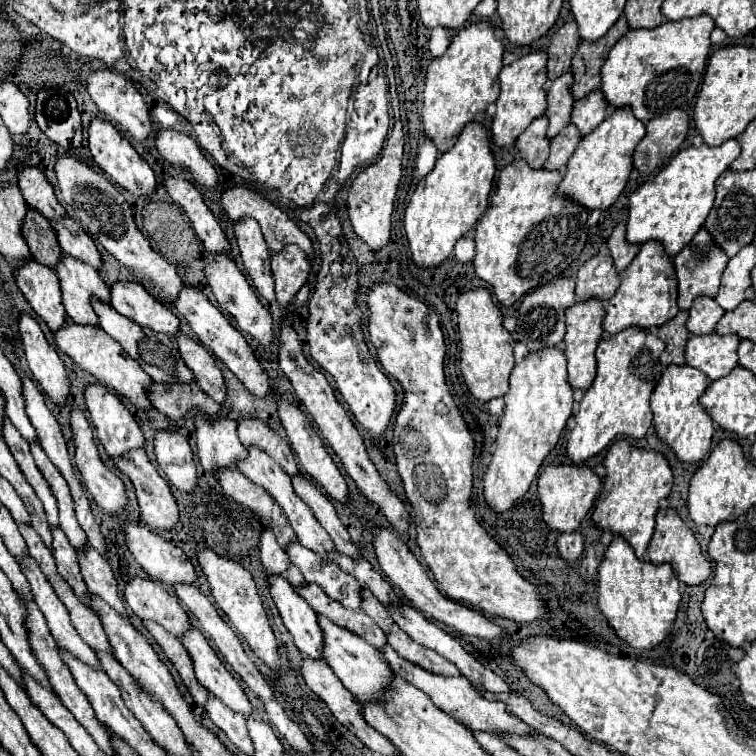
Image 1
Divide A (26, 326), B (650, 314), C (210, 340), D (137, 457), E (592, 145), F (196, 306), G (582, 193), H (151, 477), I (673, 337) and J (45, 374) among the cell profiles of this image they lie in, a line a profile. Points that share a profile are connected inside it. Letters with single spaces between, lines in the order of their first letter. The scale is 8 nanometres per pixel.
A J
B
C F
D H
E G
I

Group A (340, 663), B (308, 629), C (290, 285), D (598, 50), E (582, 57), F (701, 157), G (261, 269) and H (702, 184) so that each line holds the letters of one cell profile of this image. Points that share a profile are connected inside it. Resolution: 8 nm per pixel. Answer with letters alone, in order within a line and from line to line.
A
B
C
D E
F H
G

